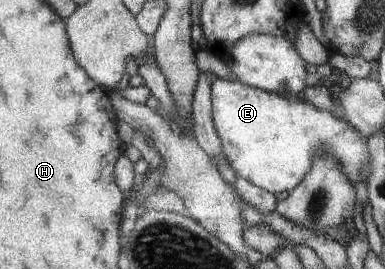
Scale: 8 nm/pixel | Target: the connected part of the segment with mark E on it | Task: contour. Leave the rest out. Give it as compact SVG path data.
M218 77L212 83L212 108L215 129L234 172L240 178L244 178L250 184L254 184L270 194L289 192L296 188L304 180L304 174L310 170L312 156L316 156L318 152L332 152L338 158L342 172L352 186L360 177L366 184L366 178L368 178L367 139L360 136L360 132L346 120L342 120L340 116L332 116L330 112L310 106L305 98L300 100L288 92L282 96L270 94L270 92L246 86L235 77L230 80Z

